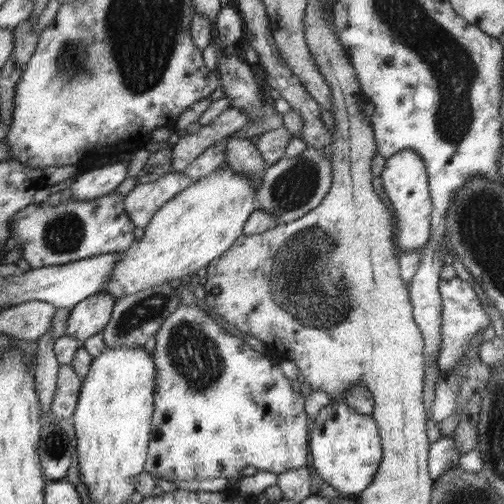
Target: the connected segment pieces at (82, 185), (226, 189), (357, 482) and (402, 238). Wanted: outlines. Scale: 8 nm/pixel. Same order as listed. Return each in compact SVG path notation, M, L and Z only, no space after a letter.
M117 161L89 171L78 172L76 180L68 188L68 197L80 201L95 199L116 191L120 183L128 178L128 165Z
M230 167L216 169L200 178L166 202L145 227L138 248L122 253L107 286L102 290L116 300L144 289L168 284L172 278L192 278L199 269L229 251L243 235L243 228L258 208L254 183L232 172Z
M334 400L316 415L311 432L312 466L323 482L343 497L356 497L373 484L383 460L382 436L375 417L359 413L344 401Z
M412 149L397 152L386 159L381 173L382 186L395 209L397 217L397 242L404 252L421 252L431 241L431 216L434 200L431 198L430 176L427 165L419 153Z

